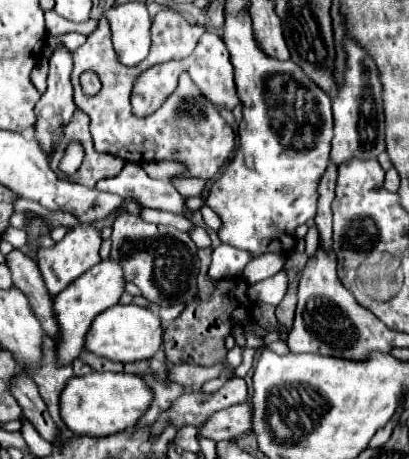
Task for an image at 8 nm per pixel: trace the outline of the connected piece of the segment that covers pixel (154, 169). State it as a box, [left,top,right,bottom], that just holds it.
[141,162,185,180]

